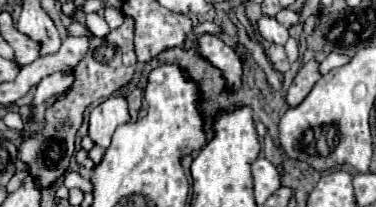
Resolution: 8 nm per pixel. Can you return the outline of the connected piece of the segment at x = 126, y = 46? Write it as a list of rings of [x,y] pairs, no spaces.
[[[124,16],[124,24],[116,30],[110,30],[108,36],[96,38],[90,34],[90,30],[80,24],[72,22],[68,26],[70,36],[86,36],[90,40],[90,48],[84,54],[84,58],[78,62],[78,66],[72,70],[74,82],[72,86],[62,92],[48,108],[44,116],[44,126],[38,134],[32,134],[22,140],[20,144],[20,160],[24,162],[28,174],[34,178],[34,186],[38,190],[50,188],[56,184],[58,178],[62,178],[68,172],[70,158],[74,156],[74,144],[76,144],[76,134],[82,126],[84,120],[84,110],[88,104],[100,98],[108,98],[112,92],[118,88],[126,86],[136,70],[136,54],[134,54],[134,20]]]

